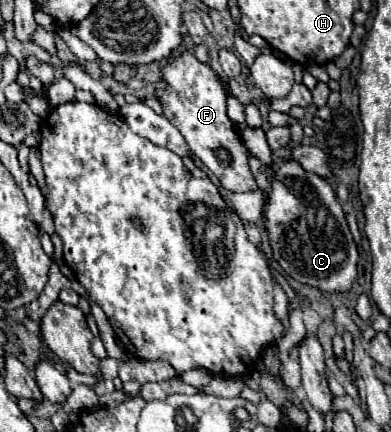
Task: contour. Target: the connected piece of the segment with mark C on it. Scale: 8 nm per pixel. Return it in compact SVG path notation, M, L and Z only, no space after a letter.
M287 161L283 163L275 175L273 175L273 191L267 197L267 231L269 231L269 243L273 249L273 257L277 259L279 267L291 275L293 279L297 279L299 283L317 287L319 291L349 291L355 277L357 277L357 245L351 237L351 231L347 227L345 221L345 213L335 197L335 191L331 189L331 185L313 173L307 173L297 161Z

